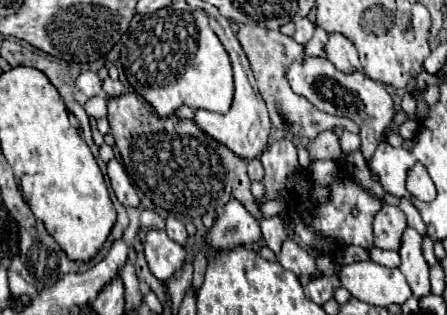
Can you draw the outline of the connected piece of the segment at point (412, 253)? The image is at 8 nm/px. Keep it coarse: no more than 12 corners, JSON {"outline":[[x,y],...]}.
{"outline":[[406,227],[400,271],[416,299],[430,295],[422,235]]}

